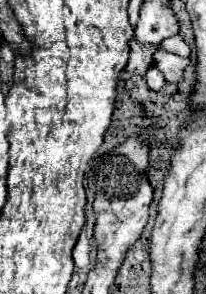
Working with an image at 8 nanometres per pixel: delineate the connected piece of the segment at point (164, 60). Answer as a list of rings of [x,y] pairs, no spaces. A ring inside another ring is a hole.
[[[157,49],[153,53],[153,65],[159,67],[159,71],[165,75],[167,83],[179,83],[179,81],[183,81],[183,71],[189,65],[189,59],[179,57],[165,49]]]

